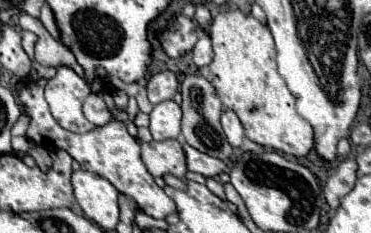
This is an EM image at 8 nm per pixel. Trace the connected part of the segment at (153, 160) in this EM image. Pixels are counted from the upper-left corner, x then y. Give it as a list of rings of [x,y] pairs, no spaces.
[[[177,139],[141,143],[141,159],[153,177],[163,177],[165,173],[185,177],[187,173],[183,147]]]

